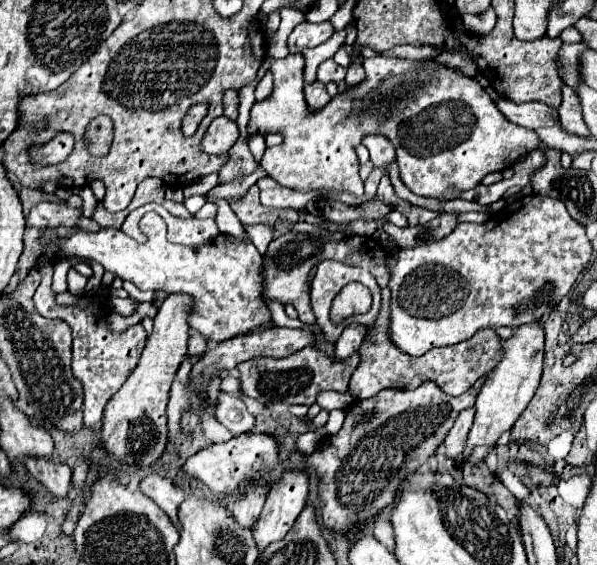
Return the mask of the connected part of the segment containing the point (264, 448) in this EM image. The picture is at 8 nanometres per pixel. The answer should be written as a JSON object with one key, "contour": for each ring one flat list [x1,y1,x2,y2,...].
{"contour":[[241,433,225,443,215,443,201,449,197,455,189,457,183,471,189,477,201,479,213,493,233,493,243,487,247,481,263,481,263,475,269,473,277,465,279,445,273,435,255,435,255,433]]}

